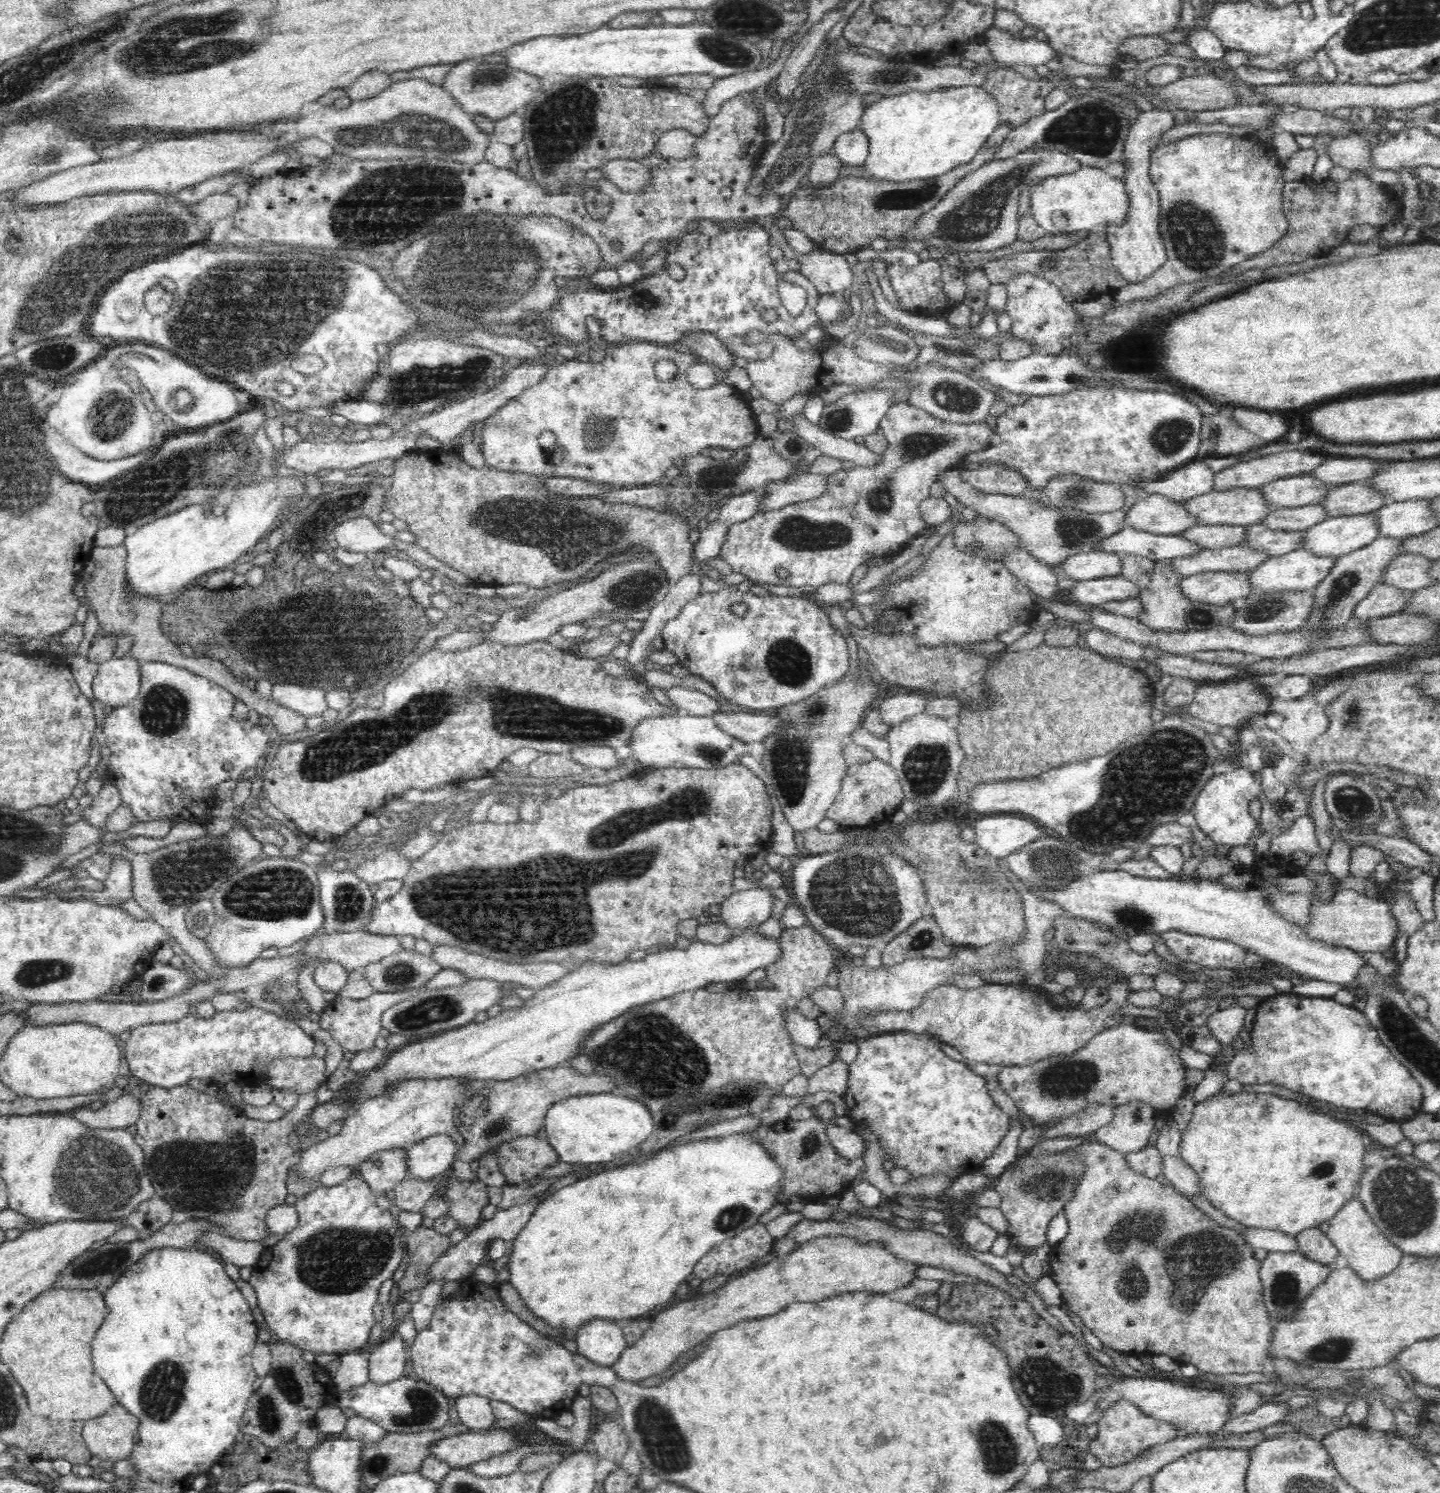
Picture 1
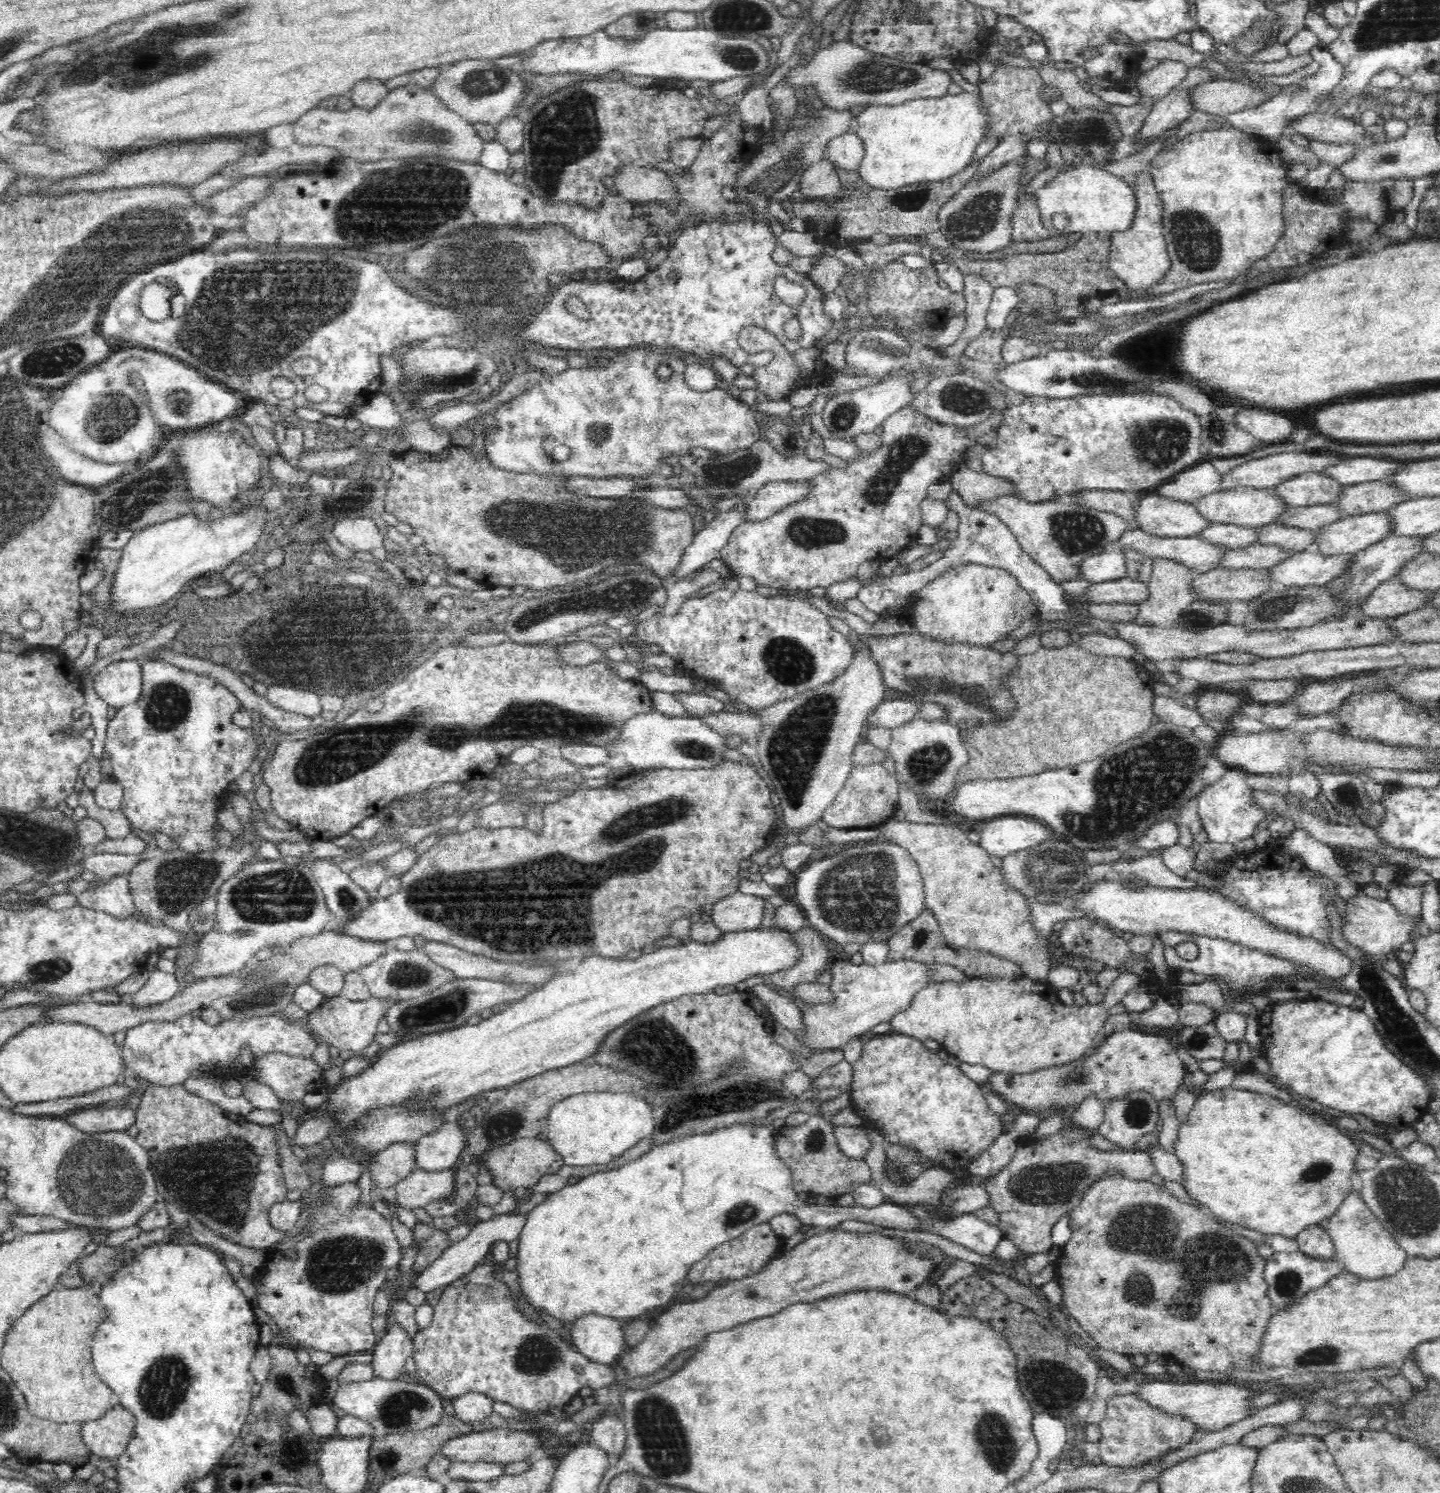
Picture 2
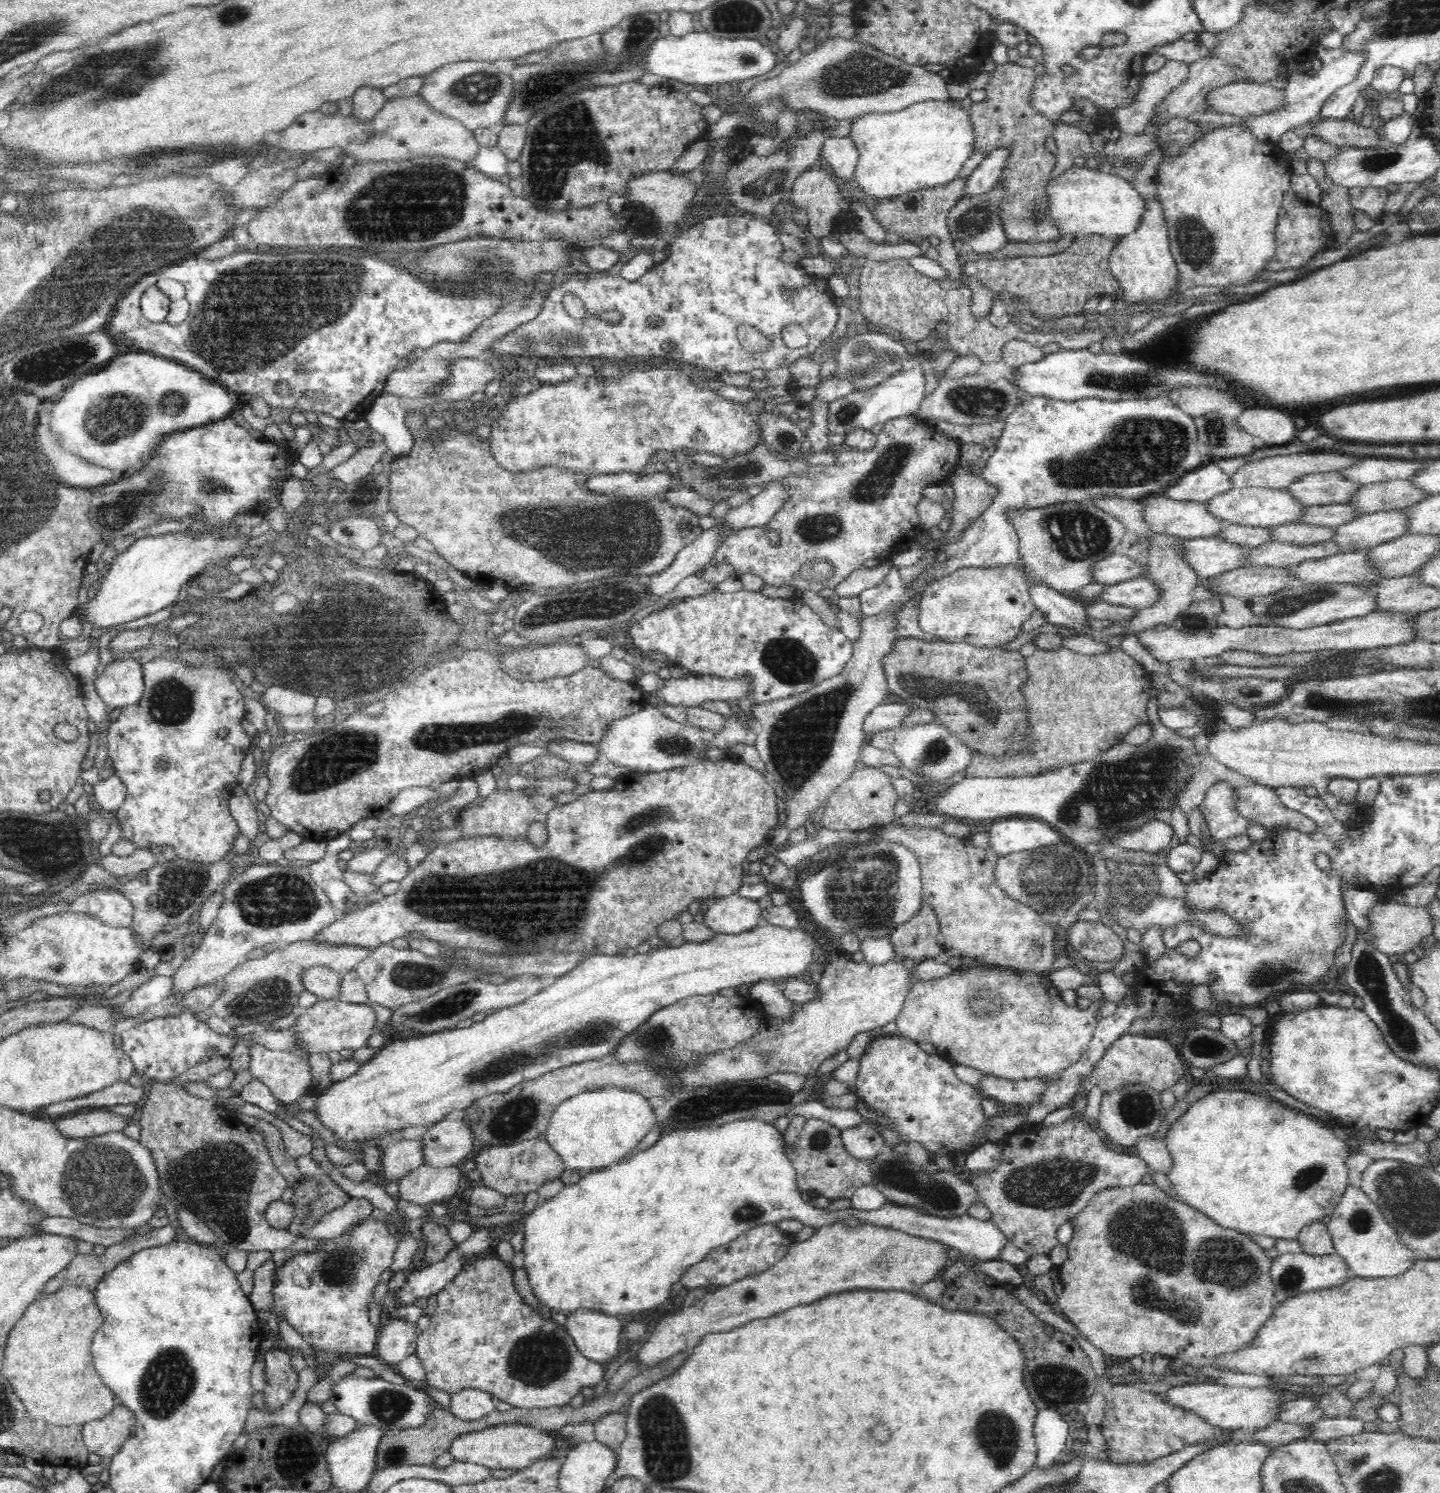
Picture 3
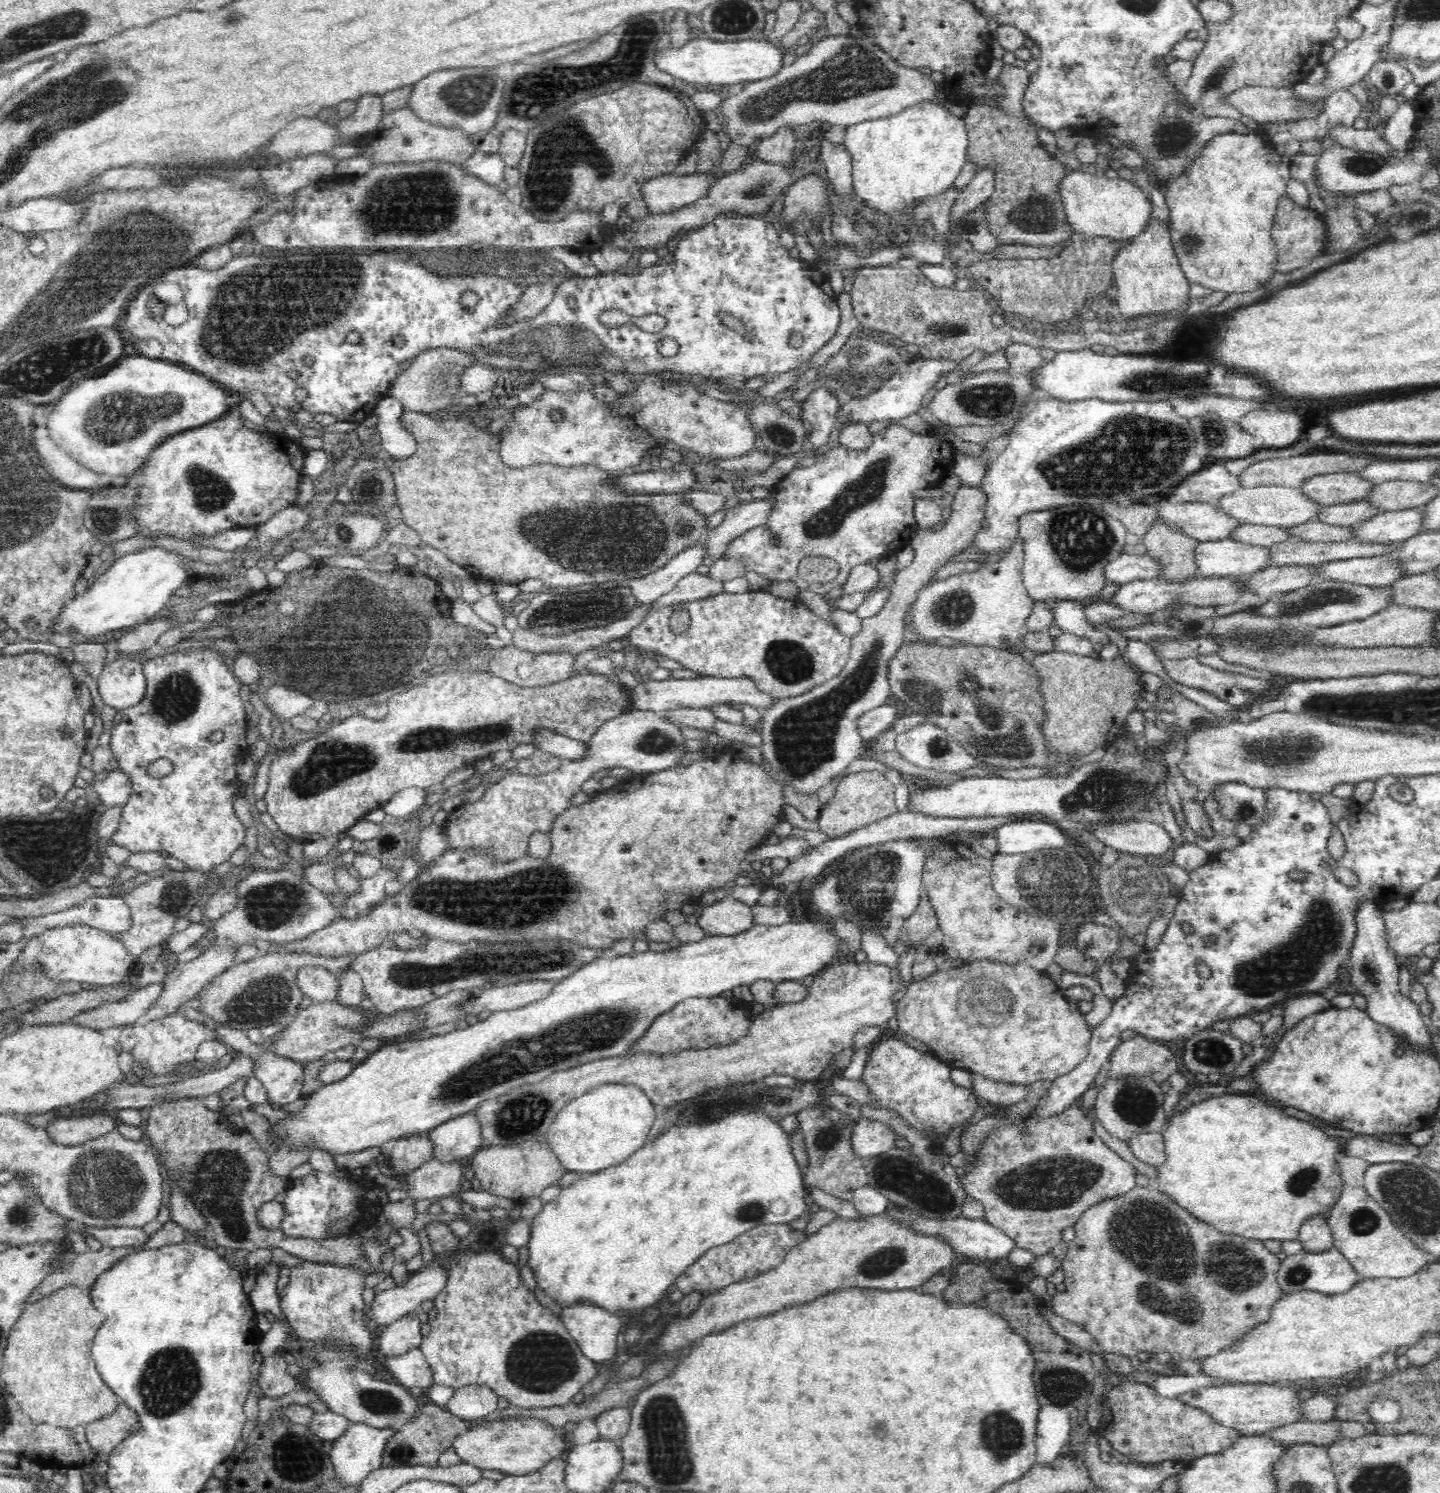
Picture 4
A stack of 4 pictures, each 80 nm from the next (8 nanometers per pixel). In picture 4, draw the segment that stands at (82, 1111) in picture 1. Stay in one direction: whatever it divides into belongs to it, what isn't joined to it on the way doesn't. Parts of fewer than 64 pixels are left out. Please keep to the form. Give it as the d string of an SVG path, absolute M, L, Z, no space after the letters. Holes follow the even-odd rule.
M104 1113L77 1115L53 1120L48 1126L48 1138L57 1146L76 1147L117 1129L114 1118Z

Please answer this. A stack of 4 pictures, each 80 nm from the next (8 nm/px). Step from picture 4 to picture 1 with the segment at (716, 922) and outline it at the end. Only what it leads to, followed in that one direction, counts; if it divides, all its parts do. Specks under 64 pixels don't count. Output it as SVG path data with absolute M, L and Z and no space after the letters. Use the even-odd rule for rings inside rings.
M749 889L732 893L721 901L721 918L737 931L758 926L772 916L775 897L766 889Z

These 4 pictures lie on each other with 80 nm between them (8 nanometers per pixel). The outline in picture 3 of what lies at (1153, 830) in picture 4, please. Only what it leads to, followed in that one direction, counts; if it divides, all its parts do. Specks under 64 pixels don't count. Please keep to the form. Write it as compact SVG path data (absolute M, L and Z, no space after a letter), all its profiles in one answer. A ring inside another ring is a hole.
M1154 818L1138 830L1118 834L1112 843L1128 850L1157 853L1168 848L1172 838L1174 838L1174 831L1170 827L1170 823L1164 823Z

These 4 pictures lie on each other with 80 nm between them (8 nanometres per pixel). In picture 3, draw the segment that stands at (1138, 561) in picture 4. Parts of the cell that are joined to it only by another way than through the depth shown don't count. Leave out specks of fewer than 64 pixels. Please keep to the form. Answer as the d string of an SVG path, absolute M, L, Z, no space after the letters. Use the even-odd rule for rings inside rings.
M1112 553L1099 560L1094 566L1095 581L1100 584L1118 584L1123 580L1130 580L1144 573L1139 563L1130 559L1128 555Z

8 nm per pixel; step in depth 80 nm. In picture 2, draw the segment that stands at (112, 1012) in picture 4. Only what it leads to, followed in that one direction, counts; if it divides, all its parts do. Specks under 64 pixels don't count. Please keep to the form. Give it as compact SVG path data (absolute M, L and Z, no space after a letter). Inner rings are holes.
M152 967L148 969L147 976L145 984L132 995L132 1007L142 1008L158 1004L174 998L181 992L176 975L170 972Z

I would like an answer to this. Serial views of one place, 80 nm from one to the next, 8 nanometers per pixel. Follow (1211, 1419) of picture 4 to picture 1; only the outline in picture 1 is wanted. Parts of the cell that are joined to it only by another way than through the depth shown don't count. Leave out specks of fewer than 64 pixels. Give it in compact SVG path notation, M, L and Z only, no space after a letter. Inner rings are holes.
M1118 1400L1114 1404L1110 1404L1102 1418L1097 1420L1097 1426L1099 1433L1095 1439L1091 1440L1088 1452L1094 1454L1105 1467L1130 1463L1144 1451L1182 1436L1182 1432L1179 1432L1179 1428L1176 1428L1171 1421L1158 1420L1148 1416L1139 1409L1139 1405L1130 1400Z

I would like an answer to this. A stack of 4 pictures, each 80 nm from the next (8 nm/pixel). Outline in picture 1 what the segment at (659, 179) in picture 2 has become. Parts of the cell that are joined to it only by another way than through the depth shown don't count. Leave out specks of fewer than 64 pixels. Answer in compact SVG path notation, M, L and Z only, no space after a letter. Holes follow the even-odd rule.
M611 160L601 171L616 188L626 193L639 193L649 185L650 171L637 160Z

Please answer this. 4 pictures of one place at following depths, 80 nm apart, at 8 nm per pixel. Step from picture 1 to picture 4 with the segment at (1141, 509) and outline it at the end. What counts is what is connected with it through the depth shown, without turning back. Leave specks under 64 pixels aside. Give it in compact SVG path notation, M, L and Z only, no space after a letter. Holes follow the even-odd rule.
M1167 496L1160 498L1156 507L1157 520L1163 520L1174 530L1179 530L1196 541L1232 539L1232 532L1242 524L1222 512L1216 502L1210 500L1176 504L1170 502Z

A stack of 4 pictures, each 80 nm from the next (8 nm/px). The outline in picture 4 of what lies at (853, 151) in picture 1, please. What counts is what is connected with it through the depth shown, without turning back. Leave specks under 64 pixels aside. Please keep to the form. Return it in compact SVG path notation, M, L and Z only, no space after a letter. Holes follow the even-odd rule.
M822 139L820 152L829 188L843 196L852 193L852 155L844 143L836 144Z

